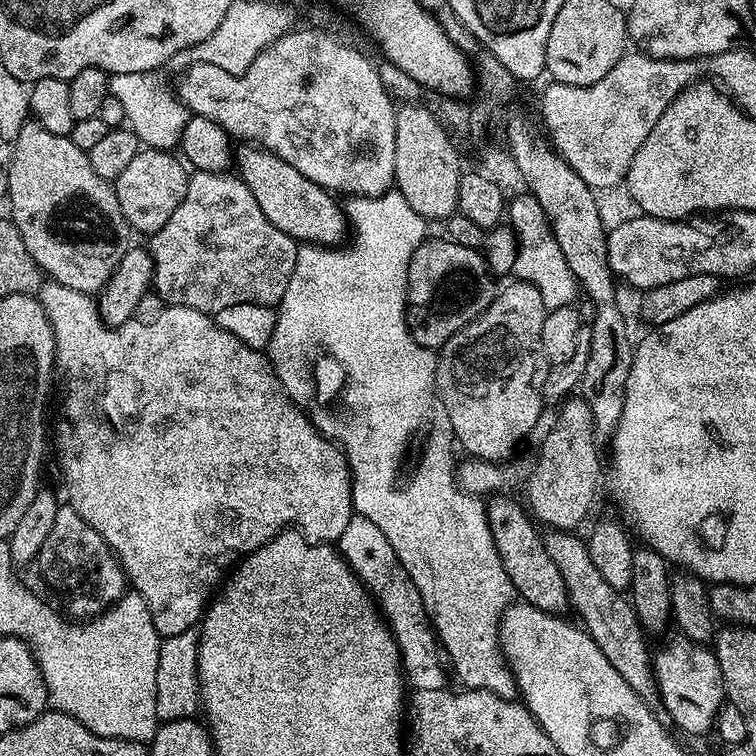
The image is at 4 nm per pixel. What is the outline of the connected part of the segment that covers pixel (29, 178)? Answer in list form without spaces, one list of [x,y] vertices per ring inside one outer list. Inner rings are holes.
[[[35,122],[24,123],[14,142],[6,203],[12,207],[11,221],[16,225],[18,234],[22,234],[22,242],[26,242],[26,250],[30,250],[30,258],[34,258],[41,273],[48,275],[49,272],[55,283],[70,286],[70,290],[103,293],[118,262],[122,262],[122,254],[126,254],[130,246],[130,229],[118,206],[115,187],[94,174],[87,152],[78,150],[71,136],[50,134],[46,126]]]

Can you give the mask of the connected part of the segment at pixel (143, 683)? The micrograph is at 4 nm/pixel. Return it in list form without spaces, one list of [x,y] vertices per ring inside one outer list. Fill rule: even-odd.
[[[132,590],[92,620],[83,623],[64,620],[56,624],[56,652],[48,652],[42,656],[49,705],[55,711],[70,714],[70,718],[82,722],[82,726],[86,726],[94,734],[147,745],[156,736],[158,727],[156,683],[162,639],[154,626],[150,606],[146,606],[139,592]]]

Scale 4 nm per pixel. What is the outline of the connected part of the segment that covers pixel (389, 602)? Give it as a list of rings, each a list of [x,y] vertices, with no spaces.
[[[353,513],[349,525],[336,542],[336,548],[376,601],[399,647],[401,667],[407,683],[416,690],[425,686],[430,689],[444,688],[448,681],[440,660],[440,644],[431,627],[431,617],[414,580],[402,566],[386,534],[370,518]]]

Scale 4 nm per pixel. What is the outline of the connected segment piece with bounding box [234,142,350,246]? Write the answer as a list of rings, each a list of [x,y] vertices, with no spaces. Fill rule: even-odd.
[[[244,142],[235,149],[234,164],[238,169],[240,179],[246,182],[250,194],[262,206],[262,214],[278,226],[287,236],[297,242],[318,244],[321,246],[336,246],[349,231],[350,225],[345,209],[339,204],[337,197],[328,189],[310,182],[290,162],[282,162],[272,152],[257,146],[252,142]]]

